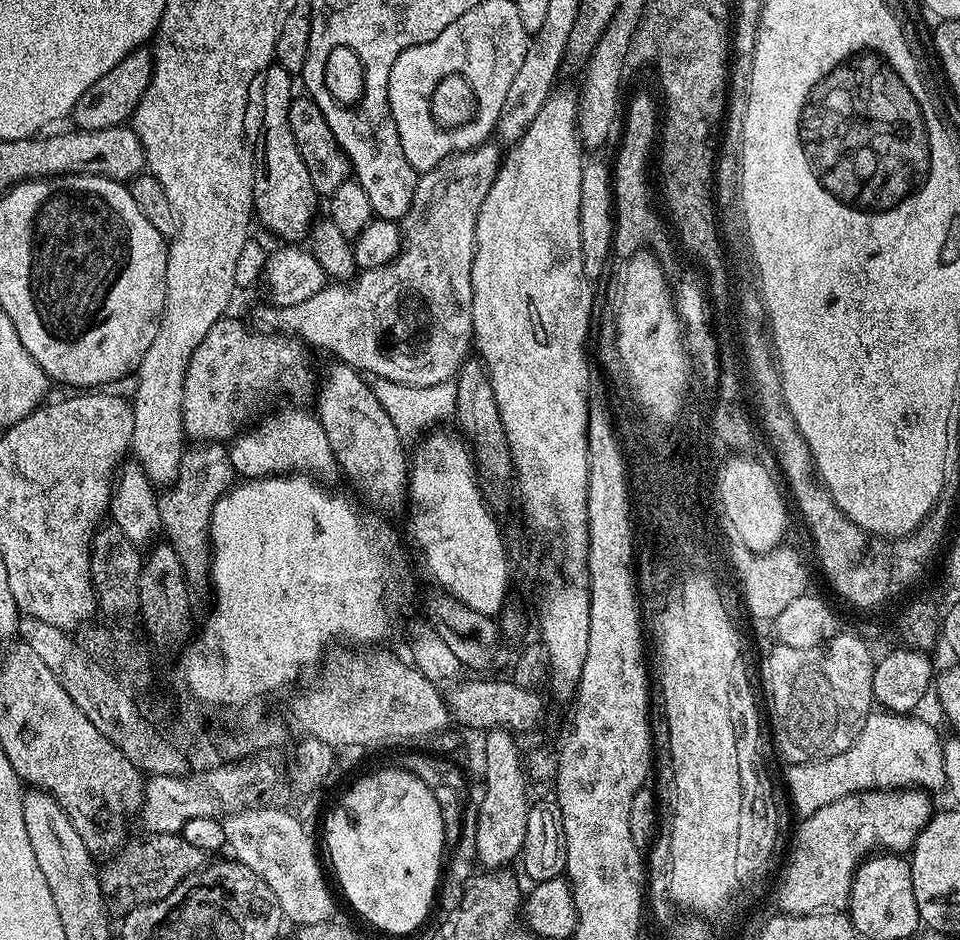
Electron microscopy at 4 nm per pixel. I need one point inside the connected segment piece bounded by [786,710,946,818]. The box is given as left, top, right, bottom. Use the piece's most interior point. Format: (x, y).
(892, 750)

